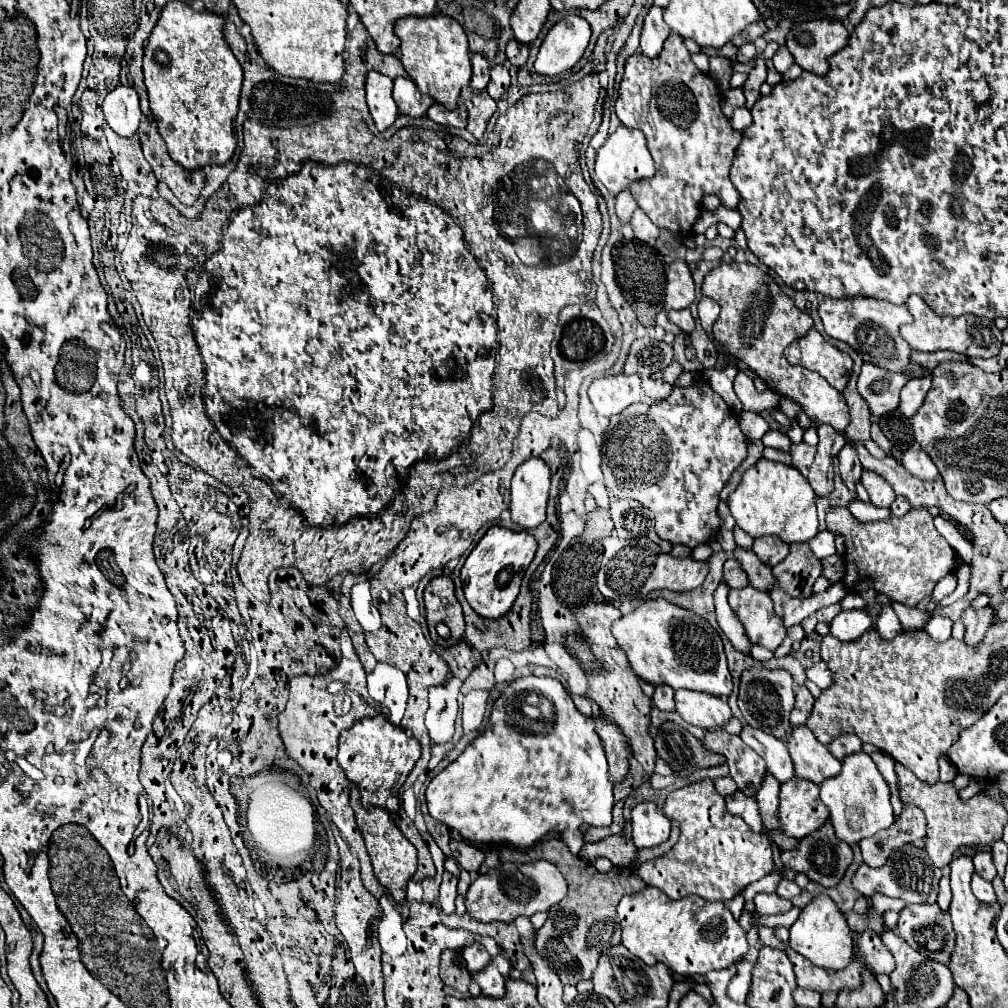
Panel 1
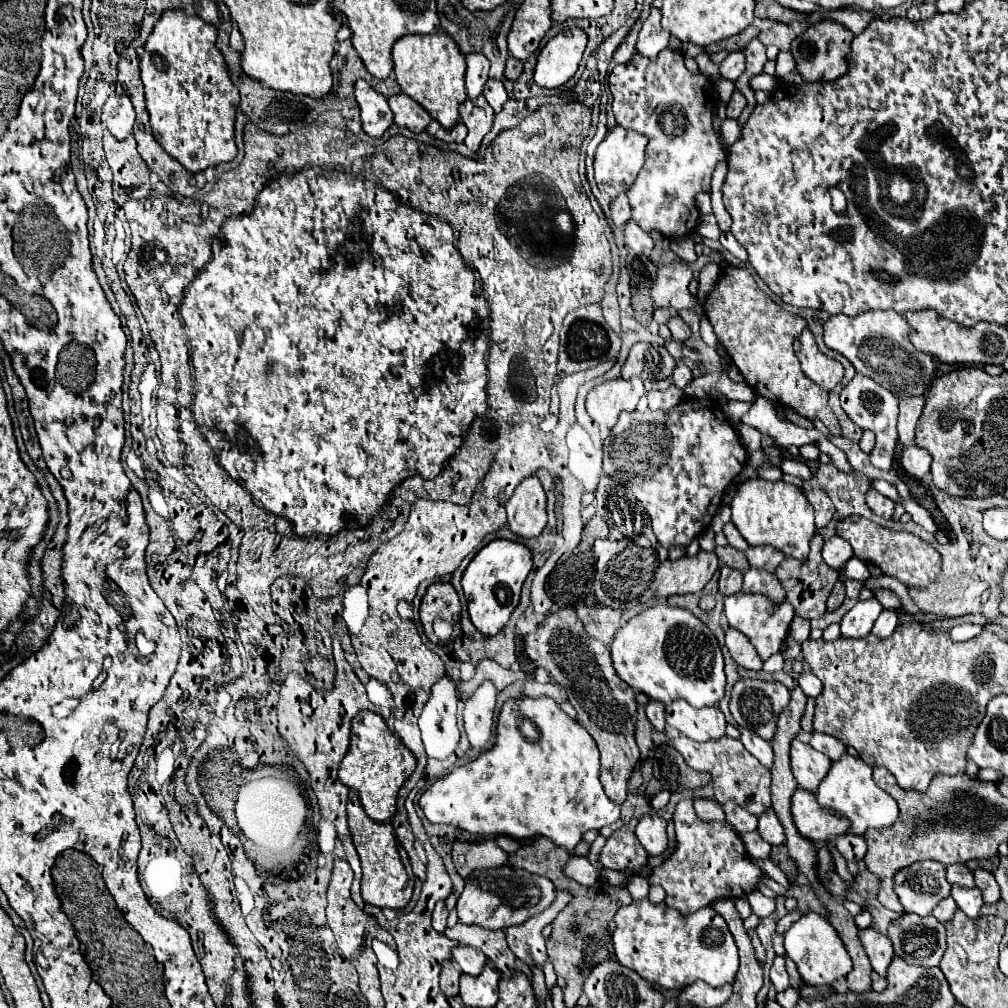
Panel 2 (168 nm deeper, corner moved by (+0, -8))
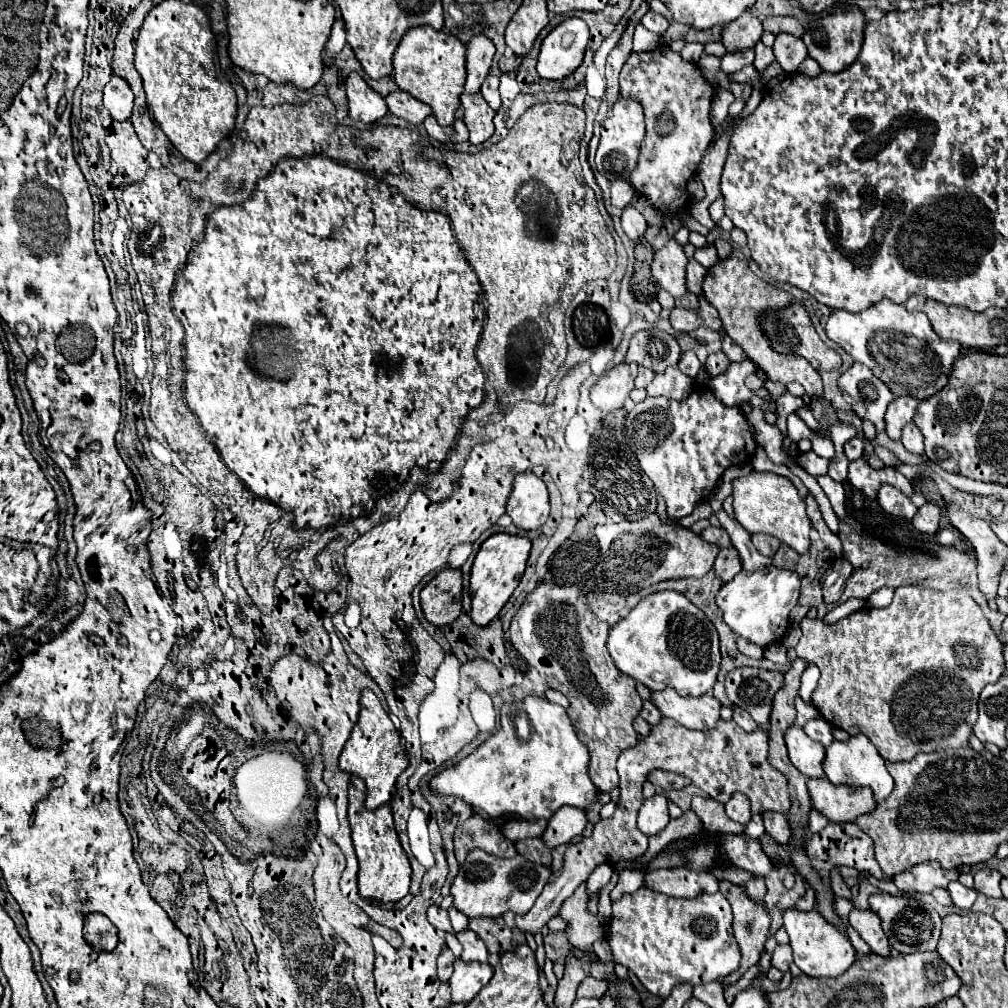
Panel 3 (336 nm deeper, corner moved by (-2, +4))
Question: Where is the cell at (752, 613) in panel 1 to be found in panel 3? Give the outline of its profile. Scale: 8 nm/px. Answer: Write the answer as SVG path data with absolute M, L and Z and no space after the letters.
M771 565L755 573L741 571L739 575L733 577L733 581L721 587L715 601L723 611L723 619L733 629L733 633L765 649L767 645L777 643L785 637L789 627L789 611L797 605L797 599L799 599L799 575L795 575L795 571Z

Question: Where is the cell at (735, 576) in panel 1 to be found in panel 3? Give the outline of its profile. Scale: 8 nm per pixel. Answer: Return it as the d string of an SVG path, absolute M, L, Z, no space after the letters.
M731 547L731 549L721 549L717 559L715 559L715 565L713 565L717 577L727 583L731 581L743 567L741 567L741 559L739 559L739 553Z

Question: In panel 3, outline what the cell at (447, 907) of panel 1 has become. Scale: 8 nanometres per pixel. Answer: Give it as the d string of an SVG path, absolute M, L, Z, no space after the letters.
M433 903L429 909L427 909L427 919L431 925L435 925L437 929L445 929L447 933L451 933L451 923L449 923L449 917L447 917L447 911L441 909L437 903Z

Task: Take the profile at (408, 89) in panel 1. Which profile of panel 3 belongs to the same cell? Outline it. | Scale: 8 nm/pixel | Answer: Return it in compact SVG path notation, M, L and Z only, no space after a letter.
M395 91L389 93L385 97L389 113L395 117L401 117L403 121L407 121L413 127L419 127L429 115L431 115L431 107L427 107L427 103L417 101L415 97L407 95L405 91Z

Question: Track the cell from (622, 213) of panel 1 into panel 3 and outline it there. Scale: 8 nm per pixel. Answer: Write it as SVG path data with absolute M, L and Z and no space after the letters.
M615 181L611 185L611 205L617 209L623 209L631 203L635 191L631 189L631 185L627 181Z

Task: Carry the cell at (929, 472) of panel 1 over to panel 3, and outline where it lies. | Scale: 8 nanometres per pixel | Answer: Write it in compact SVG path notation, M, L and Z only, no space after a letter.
M915 423L905 425L903 435L901 435L901 443L903 443L903 447L905 447L909 453L915 453L915 455L925 455L923 435L921 435L921 431L915 427Z

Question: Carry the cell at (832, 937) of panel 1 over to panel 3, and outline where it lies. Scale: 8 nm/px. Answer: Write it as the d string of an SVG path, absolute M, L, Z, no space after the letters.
M787 909L783 911L783 927L789 935L789 945L793 949L793 963L809 977L839 977L847 971L855 961L855 949L849 939L831 925L823 915L817 911L797 911Z

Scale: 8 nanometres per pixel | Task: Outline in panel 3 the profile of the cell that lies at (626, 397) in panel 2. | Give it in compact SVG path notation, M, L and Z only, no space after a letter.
M619 363L591 387L591 401L605 413L617 411L623 406L626 407L627 413L629 409L635 407L635 403L629 400L635 379L637 365Z

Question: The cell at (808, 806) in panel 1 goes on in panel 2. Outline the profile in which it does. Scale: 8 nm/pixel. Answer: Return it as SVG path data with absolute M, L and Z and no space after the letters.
M805 789L795 791L791 813L799 833L815 843L831 841L847 833L851 827L847 817L821 807L815 799L815 793L809 793Z

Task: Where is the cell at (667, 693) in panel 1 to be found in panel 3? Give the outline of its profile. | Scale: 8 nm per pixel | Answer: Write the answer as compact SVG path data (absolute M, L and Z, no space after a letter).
M643 701L643 709L641 709L641 717L645 721L649 721L649 725L657 725L661 721L661 711L655 707L655 703L651 701Z

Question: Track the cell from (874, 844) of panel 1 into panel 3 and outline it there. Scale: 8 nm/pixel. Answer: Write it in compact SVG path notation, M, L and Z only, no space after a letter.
M866 872L868 876L868 881L876 888L887 892L891 895L903 895L906 894L899 890L896 885L892 881L879 881L875 877L873 877L869 872Z

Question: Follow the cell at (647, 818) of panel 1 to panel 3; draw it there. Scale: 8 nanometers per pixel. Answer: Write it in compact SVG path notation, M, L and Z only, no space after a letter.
M657 793L651 799L645 799L645 803L639 809L639 819L637 825L639 829L649 837L659 831L663 831L669 823L669 813L667 813L667 797L663 793Z

